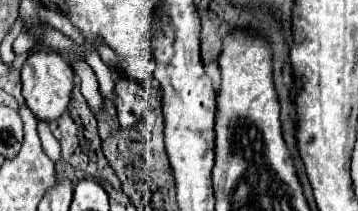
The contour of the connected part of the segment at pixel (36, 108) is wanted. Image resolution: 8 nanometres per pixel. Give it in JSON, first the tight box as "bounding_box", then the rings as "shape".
{"bounding_box":[21,50,75,122],"shape":[[[39,50],[39,52],[33,52],[27,58],[27,62],[23,64],[21,86],[23,86],[25,104],[29,106],[33,116],[39,118],[39,120],[49,120],[51,122],[51,120],[59,118],[67,108],[67,102],[71,98],[71,90],[75,86],[75,72],[67,64],[67,60],[61,58],[61,54]]]}

